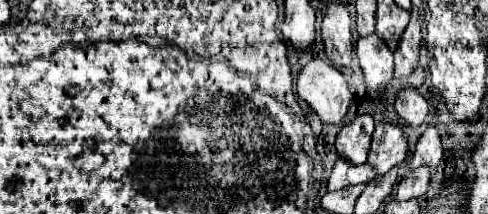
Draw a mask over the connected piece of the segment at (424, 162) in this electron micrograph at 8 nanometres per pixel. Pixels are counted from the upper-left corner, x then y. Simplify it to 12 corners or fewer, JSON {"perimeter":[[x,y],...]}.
{"perimeter":[[437,126],[419,138],[409,172],[427,166],[433,172],[443,160]]}

